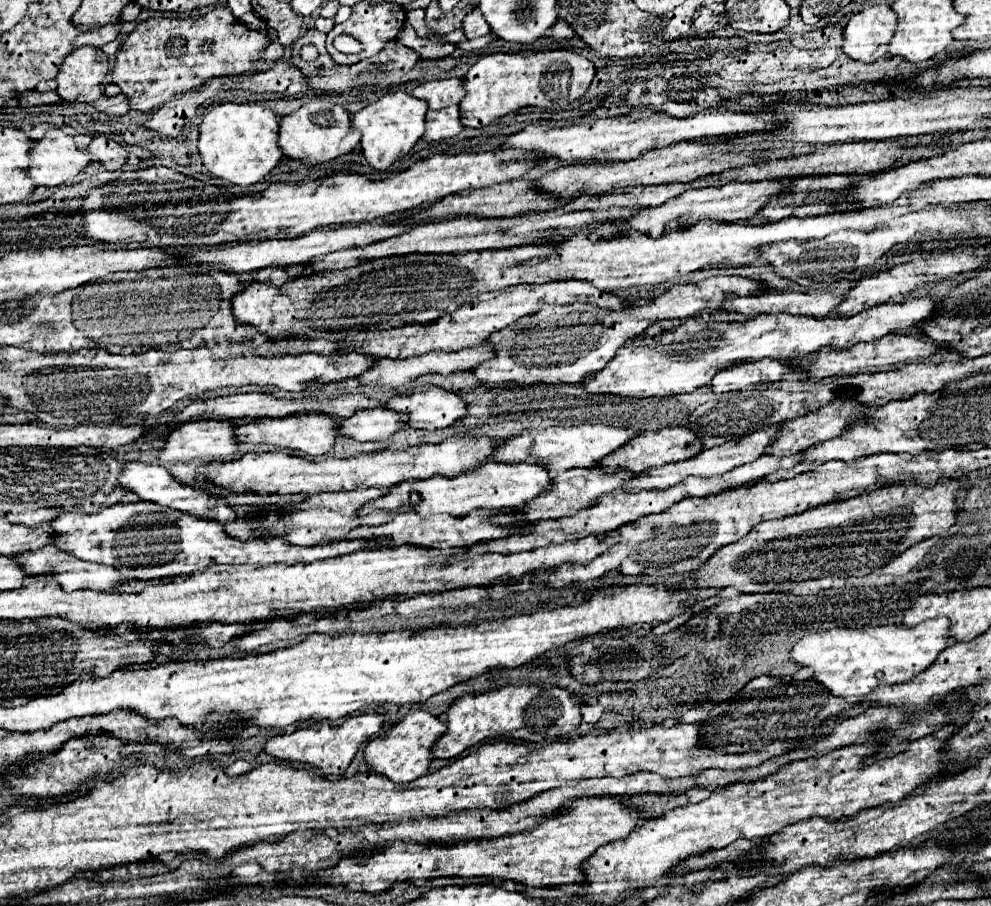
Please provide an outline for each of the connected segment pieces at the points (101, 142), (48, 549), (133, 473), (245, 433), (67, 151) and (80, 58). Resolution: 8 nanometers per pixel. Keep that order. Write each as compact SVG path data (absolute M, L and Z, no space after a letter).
M95 136L89 144L89 154L95 162L101 162L107 170L121 170L129 158L129 152L105 136Z
M47 544L39 550L31 550L31 552L23 552L17 554L17 564L19 568L31 576L31 574L53 574L53 578L61 584L61 588L65 592L73 592L73 590L105 590L105 592L115 592L121 590L119 584L119 570L115 570L113 566L101 566L101 564L93 564L93 562L81 562L79 558L73 558L71 554L61 554L61 550L55 550L53 544Z
M127 462L119 474L119 484L121 484L121 488L137 494L139 500L143 500L143 502L155 502L159 506L181 510L181 512L187 512L187 514L193 514L199 518L211 518L223 526L229 522L235 522L235 512L225 504L223 498L179 484L163 466L151 466L151 464L143 464L143 462Z
M301 414L301 416L285 416L285 418L257 418L235 428L235 436L239 442L251 444L275 444L279 448L299 450L309 456L321 456L333 448L337 432L337 418L325 414Z
M49 130L43 140L33 142L29 176L35 186L63 186L71 184L71 178L91 162L87 152L77 150L73 136Z
M91 46L73 50L57 74L57 94L65 102L95 102L103 96L109 56Z

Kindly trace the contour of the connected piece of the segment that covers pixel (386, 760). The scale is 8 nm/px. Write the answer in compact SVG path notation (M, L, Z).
M417 710L407 714L401 722L397 722L395 726L391 726L391 730L381 738L375 738L367 744L365 748L365 762L379 774L387 776L389 780L397 782L397 784L407 784L411 780L417 780L421 776L427 774L429 764L433 760L433 746L435 742L447 732L447 726L435 718L433 714L425 712L425 710Z

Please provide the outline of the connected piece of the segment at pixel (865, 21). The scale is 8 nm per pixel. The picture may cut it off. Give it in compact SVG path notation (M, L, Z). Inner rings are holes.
M869 6L855 14L843 32L843 52L851 60L875 62L887 54L897 26L897 14L889 6Z

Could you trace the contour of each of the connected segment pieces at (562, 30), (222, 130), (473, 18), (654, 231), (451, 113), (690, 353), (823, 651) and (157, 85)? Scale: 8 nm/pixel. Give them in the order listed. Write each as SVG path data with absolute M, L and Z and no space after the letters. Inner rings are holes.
M557 20L557 24L551 30L551 36L553 38L573 38L575 32L573 32L573 28L565 20Z
M219 104L209 114L205 114L199 124L197 150L201 154L203 166L217 178L227 180L237 186L251 186L261 182L283 158L277 146L279 120L271 108L263 104Z
M477 8L465 16L461 30L465 32L465 36L467 36L467 38L485 36L485 34L489 34L489 32L491 32L491 30L489 30L489 26L487 26L487 22L483 20L483 14L481 14Z
M763 180L763 182L727 182L721 188L701 188L701 190L687 190L677 198L671 198L669 202L665 202L659 208L643 208L639 212L635 212L633 218L625 220L625 222L615 222L615 226L629 226L635 228L647 236L659 238L663 236L663 228L667 222L683 222L683 224L691 224L695 220L725 220L725 222L741 222L741 220L751 220L757 216L757 212L761 208L765 208L767 204L775 202L777 196L781 192L787 192L785 186L779 184L779 180Z
M447 106L445 110L435 110L425 114L425 132L423 140L427 142L439 142L439 140L449 140L457 136L463 130L459 122L459 108L457 106Z
M911 298L905 304L879 304L871 306L855 316L849 318L799 318L799 316L789 316L789 314L757 314L751 316L743 322L707 322L707 320L697 320L689 318L687 322L667 328L657 336L645 336L639 334L637 338L625 342L615 354L615 358L599 372L593 372L585 376L583 388L589 394L613 394L613 396L623 396L623 398L663 398L663 396L675 396L675 394L685 394L693 392L701 386L709 386L711 378L741 362L753 362L761 358L773 358L773 360L789 360L789 358L801 358L811 352L817 352L823 346L831 346L835 350L845 350L855 346L857 342L875 342L877 338L897 330L897 328L915 328L919 322L929 318L933 312L933 306L937 304L935 298Z
M937 616L915 628L879 626L867 630L833 628L803 636L791 650L791 660L813 670L813 680L823 684L831 694L857 702L883 684L899 684L915 678L929 668L937 654L951 644L949 620Z
M213 8L199 20L183 20L183 18L149 18L135 26L129 34L121 50L117 52L115 68L113 68L113 82L123 90L129 98L129 106L135 112L153 112L161 108L173 94L187 92L191 88L203 86L209 78L220 76L239 76L251 70L251 64L257 62L263 50L271 44L267 34L255 32L243 22L239 22L229 8ZM211 42L211 50L203 50L203 44Z

